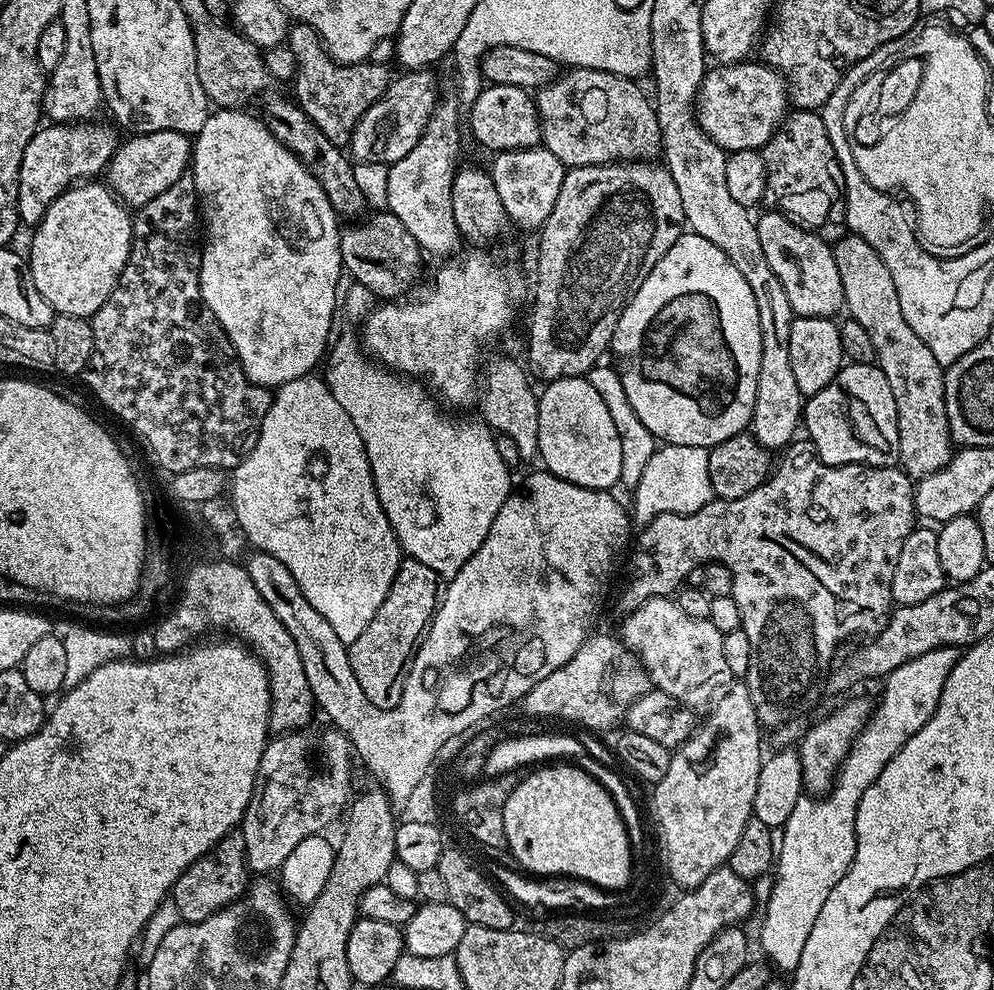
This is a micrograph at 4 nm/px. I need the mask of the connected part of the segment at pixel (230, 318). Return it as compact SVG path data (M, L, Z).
M222 108L213 111L202 126L202 130L195 133L192 146L192 158L190 161L190 175L192 180L248 180L248 204L198 204L198 212L202 217L202 251L200 254L200 296L210 306L216 321L222 326L222 330L230 338L230 342L236 351L236 359L244 370L250 382L261 384L263 388L275 390L281 384L294 382L294 378L302 378L313 371L316 363L319 365L325 359L330 348L328 335L332 332L332 319L338 316L338 292L336 287L342 277L342 265L340 262L340 230L336 211L330 206L322 186L306 170L291 150L270 130L257 115L244 110L240 116L232 116L235 108Z

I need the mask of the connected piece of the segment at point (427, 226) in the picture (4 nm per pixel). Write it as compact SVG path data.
M443 93L435 110L431 112L431 118L417 145L388 168L387 209L414 235L421 251L430 252L434 256L440 256L439 258L457 253L464 240L454 219L454 206L451 201L453 178L460 166L458 156L462 142L462 108L460 112L459 107L461 108L461 105L455 93Z

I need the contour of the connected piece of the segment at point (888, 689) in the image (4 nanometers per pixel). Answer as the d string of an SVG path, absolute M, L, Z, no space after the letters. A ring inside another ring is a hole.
M935 648L918 658L910 658L910 662L898 666L898 670L883 677L884 693L880 696L880 705L875 705L868 723L856 735L848 757L836 773L832 789L819 798L812 794L801 795L794 810L790 810L790 818L786 818L778 836L778 855L774 861L776 881L768 892L768 905L764 908L764 921L760 924L760 948L765 956L763 959L775 971L776 968L785 974L796 971L802 958L802 949L806 947L806 938L810 938L810 930L814 930L814 922L818 922L818 913L822 911L826 898L830 898L830 890L834 890L834 886L842 882L848 867L852 865L856 853L856 811L858 802L862 802L862 794L866 794L866 786L873 784L878 774L882 774L886 762L890 762L890 758L894 758L894 754L898 754L898 750L906 746L908 739L918 734L918 730L922 730L926 722L930 722L938 706L938 698L942 698L942 686L946 686L946 678L950 678L950 670L954 670L961 655L961 649L958 648Z

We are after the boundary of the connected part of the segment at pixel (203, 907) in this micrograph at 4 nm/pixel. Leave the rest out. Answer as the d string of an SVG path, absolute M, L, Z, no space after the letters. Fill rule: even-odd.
M233 830L227 832L206 855L195 860L195 862L180 875L178 882L172 884L170 898L174 902L174 906L178 906L178 914L183 923L197 924L198 922L206 922L208 918L214 914L218 914L220 910L226 906L230 906L235 900L239 900L240 897L247 892L249 883L250 873L248 871L248 859L246 858L244 833L240 830Z

